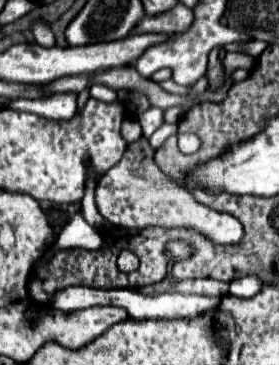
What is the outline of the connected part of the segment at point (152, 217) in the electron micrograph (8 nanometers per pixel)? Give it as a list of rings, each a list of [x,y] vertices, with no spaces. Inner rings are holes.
[[[145,138],[127,146],[123,158],[105,172],[95,188],[95,204],[99,214],[123,228],[147,228],[147,226],[189,226],[203,232],[217,244],[237,244],[243,238],[241,222],[225,212],[209,210],[193,200],[193,196],[165,176],[153,162],[155,150]]]

